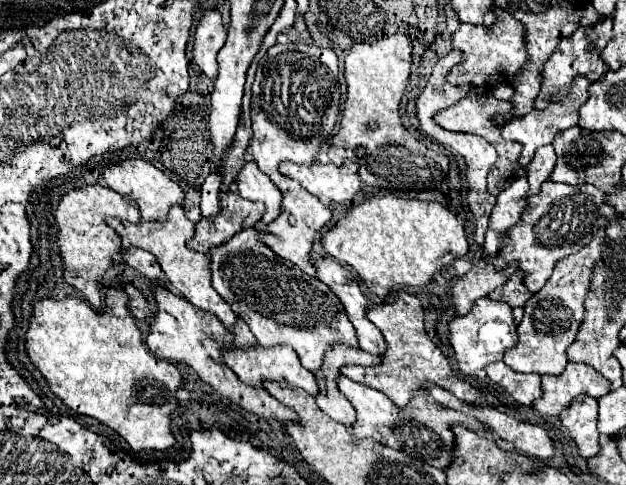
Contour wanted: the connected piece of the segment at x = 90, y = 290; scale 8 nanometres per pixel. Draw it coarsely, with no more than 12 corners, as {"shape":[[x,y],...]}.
{"shape":[[107,185],[67,191],[53,215],[63,277],[101,309],[97,279],[121,253],[155,279],[157,259],[121,247],[105,217],[137,205]]}

